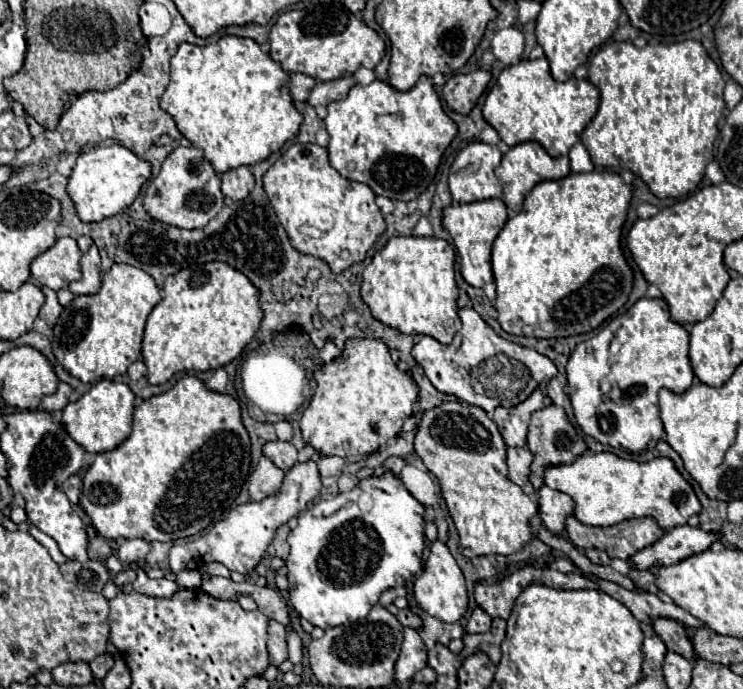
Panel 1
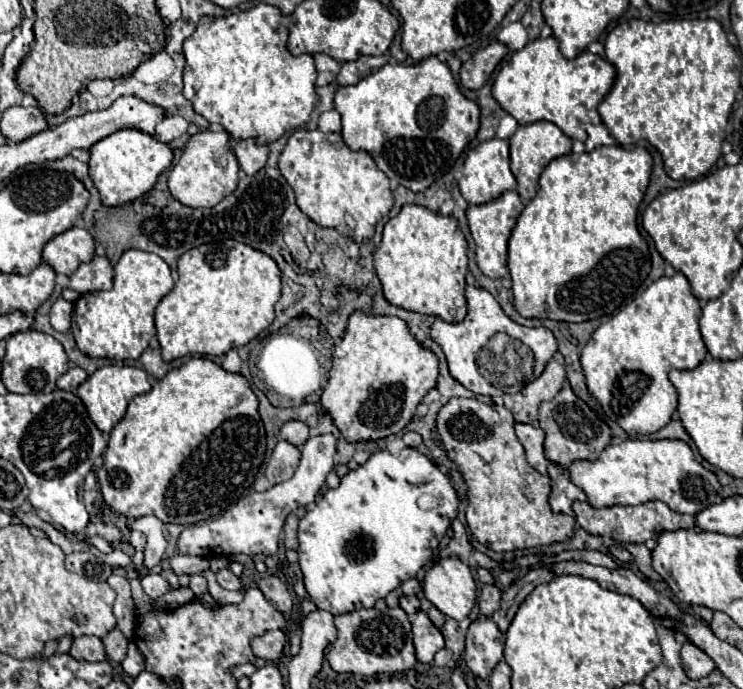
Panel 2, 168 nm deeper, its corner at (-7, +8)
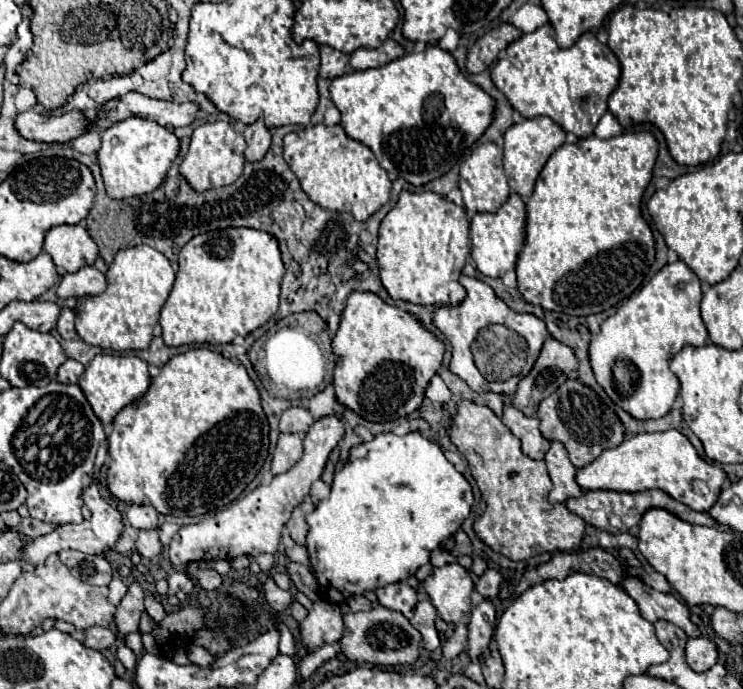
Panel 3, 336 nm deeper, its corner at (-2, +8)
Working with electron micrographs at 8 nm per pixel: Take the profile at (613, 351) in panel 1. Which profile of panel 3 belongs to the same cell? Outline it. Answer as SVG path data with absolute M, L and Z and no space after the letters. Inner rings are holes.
M683 261L665 265L647 285L643 285L635 295L631 295L609 319L603 321L599 333L591 339L589 361L597 383L603 387L607 397L629 413L637 421L659 419L669 413L673 401L679 393L679 381L669 369L669 361L683 347L703 347L707 343L707 329L699 313L701 303L701 281L689 271Z

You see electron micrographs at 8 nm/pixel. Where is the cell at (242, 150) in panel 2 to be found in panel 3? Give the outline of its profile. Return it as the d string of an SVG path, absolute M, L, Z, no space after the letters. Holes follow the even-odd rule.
M257 119L257 123L251 123L251 125L245 127L243 137L245 137L245 143L247 143L245 159L249 163L261 161L265 157L269 145L271 145L271 133L269 133L269 129L261 123L261 119Z

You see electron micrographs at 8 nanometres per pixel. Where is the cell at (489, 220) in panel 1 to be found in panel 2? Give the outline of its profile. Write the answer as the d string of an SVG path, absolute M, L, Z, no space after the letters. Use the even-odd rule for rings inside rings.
M506 191L496 201L468 207L468 225L470 225L472 239L476 243L476 263L478 263L480 271L490 279L502 279L502 277L510 275L508 263L506 263L508 239L510 239L510 233L522 213L522 209L524 209L524 203L516 191Z

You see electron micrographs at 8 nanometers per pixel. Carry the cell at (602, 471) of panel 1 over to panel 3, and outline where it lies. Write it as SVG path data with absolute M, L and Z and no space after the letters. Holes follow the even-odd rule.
M673 429L663 433L631 435L621 445L605 449L591 465L581 467L575 477L583 491L641 493L649 489L661 489L693 511L709 511L709 507L717 501L725 479L727 475L723 469L705 463L689 439Z

